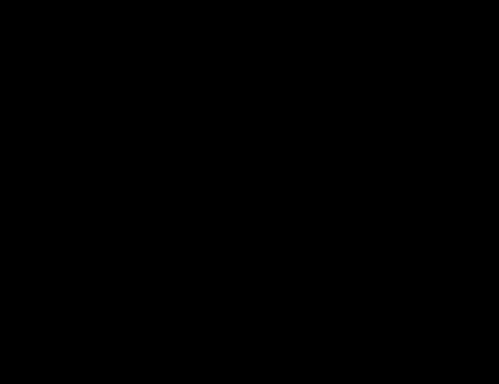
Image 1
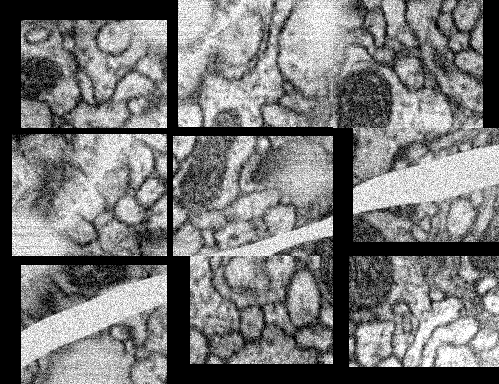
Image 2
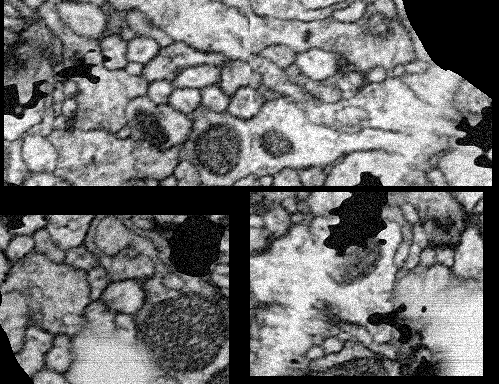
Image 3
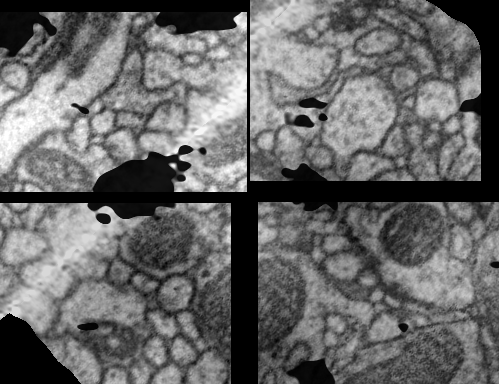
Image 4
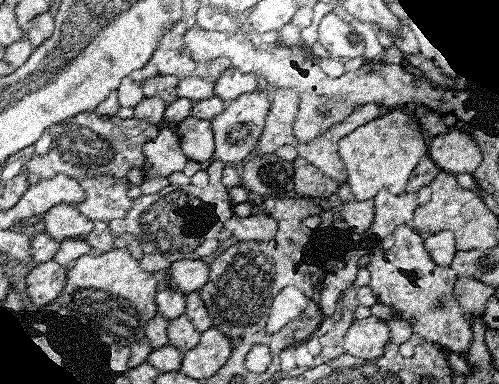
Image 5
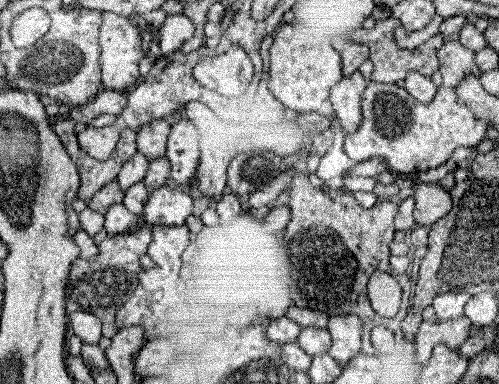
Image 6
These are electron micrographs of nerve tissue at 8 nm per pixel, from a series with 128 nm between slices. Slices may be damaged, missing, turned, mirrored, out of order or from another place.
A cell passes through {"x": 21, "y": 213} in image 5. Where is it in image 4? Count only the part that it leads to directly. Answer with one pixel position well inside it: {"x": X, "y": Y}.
{"x": 19, "y": 246}

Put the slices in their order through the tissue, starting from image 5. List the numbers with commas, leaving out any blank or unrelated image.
5, 6, 4, 2, 3

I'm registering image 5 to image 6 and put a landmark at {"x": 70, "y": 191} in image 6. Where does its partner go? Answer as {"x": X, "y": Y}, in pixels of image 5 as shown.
{"x": 137, "y": 52}

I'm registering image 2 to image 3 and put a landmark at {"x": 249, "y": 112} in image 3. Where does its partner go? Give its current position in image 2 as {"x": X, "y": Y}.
{"x": 185, "y": 144}

